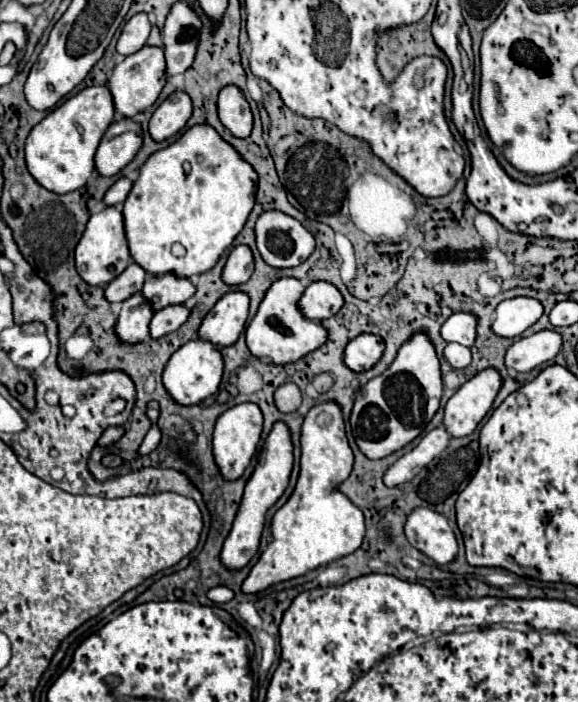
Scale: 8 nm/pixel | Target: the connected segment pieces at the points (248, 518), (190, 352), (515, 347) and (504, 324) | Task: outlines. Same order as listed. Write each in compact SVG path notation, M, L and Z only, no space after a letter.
M277 422L271 430L271 434L267 436L261 454L259 454L259 462L245 486L245 494L241 498L237 516L233 520L233 528L223 544L223 550L219 554L221 562L225 568L229 570L241 570L249 564L249 560L257 554L259 548L259 538L263 532L263 522L265 522L265 512L281 498L281 494L285 492L287 484L289 484L289 476L291 476L291 468L293 468L293 446L291 446L291 434L289 428L283 422Z
M191 340L183 344L167 362L163 370L163 386L169 392L169 396L181 404L181 406L193 406L203 402L205 398L213 396L221 384L223 376L223 358L215 344L203 342L203 340Z
M543 330L515 340L505 354L505 366L513 368L515 372L531 372L533 368L553 360L559 348L561 336L555 330Z
M511 298L497 306L491 330L501 338L517 338L543 314L543 306L533 298Z

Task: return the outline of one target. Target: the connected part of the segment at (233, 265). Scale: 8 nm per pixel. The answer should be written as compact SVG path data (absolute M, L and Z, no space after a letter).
M241 244L241 246L235 246L225 262L225 268L223 268L223 282L229 284L229 286L239 286L243 282L247 282L253 274L253 254L251 250Z

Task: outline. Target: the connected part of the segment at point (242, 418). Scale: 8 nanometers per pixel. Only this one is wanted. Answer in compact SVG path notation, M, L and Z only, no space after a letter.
M251 402L233 406L219 416L219 420L215 424L215 432L213 432L213 456L215 456L215 464L217 464L223 480L233 482L243 476L245 468L249 466L249 462L257 450L261 430L263 430L263 414L261 414L259 406L255 406Z

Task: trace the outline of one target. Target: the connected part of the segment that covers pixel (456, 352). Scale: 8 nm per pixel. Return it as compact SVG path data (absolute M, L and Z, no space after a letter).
M455 342L445 346L443 356L449 362L449 366L455 368L455 370L467 368L471 364L471 350L467 346L461 346L461 344L455 344Z

